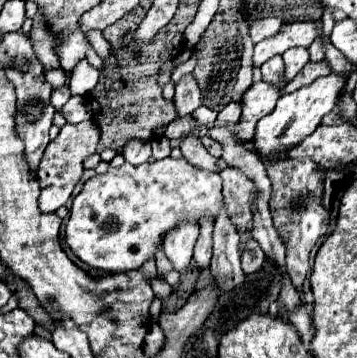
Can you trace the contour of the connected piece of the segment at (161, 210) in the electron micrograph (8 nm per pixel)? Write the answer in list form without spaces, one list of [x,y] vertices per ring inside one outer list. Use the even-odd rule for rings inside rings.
[[[164,158],[132,166],[124,162],[120,168],[108,168],[106,174],[90,178],[82,192],[74,198],[70,218],[66,224],[66,242],[84,264],[106,272],[128,272],[138,270],[148,258],[152,258],[162,244],[166,230],[176,226],[182,218],[200,218],[200,214],[218,214],[222,204],[222,178],[218,172],[208,172],[192,166],[188,160]]]

